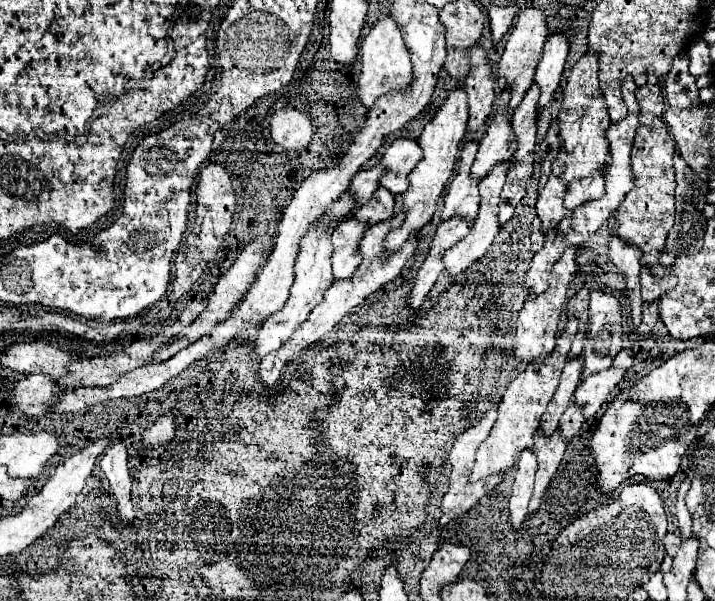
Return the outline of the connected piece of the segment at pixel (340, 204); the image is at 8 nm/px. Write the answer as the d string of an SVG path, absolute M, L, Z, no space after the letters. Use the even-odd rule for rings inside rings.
M341 195L327 211L325 211L325 215L333 215L333 219L339 219L339 217L345 217L351 209L353 209L353 199L351 199L351 195Z

